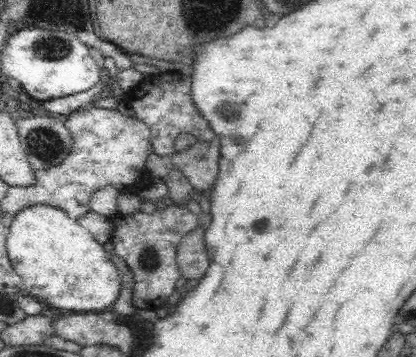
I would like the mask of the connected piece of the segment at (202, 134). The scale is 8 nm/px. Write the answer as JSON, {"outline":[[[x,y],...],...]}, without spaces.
{"outline":[[[159,72],[144,77],[141,84],[126,93],[127,105],[136,114],[136,118],[149,127],[151,150],[161,157],[175,152],[172,147],[175,137],[183,132],[194,136],[197,141],[210,141],[216,136],[210,124],[194,107],[190,84],[187,75]]]}

